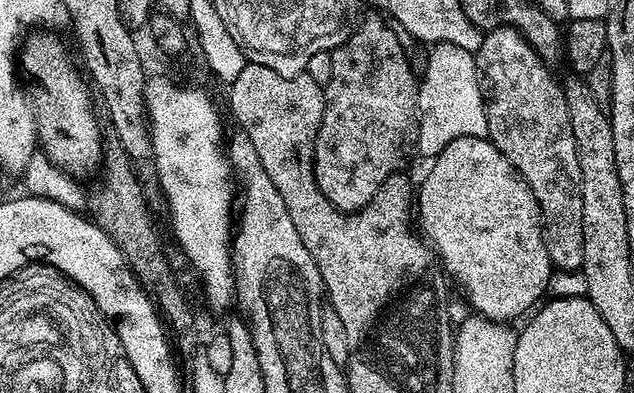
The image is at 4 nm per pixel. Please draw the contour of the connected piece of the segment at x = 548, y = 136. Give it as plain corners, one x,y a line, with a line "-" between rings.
496,28
487,31
482,37
482,45
478,51
474,53
474,61
476,62
476,78
480,86
480,94
484,102
484,110
488,118
488,139
491,144
496,146
496,150
500,150
500,154
510,163
515,172
521,176
523,182
530,187
530,193
536,198
540,215
542,218
542,236
546,240
546,249
548,250
548,258
551,265
555,269
558,268
562,272
577,273
584,262
584,234
582,233
582,219
584,218
584,202
580,194
580,158
576,158
576,138
572,138
572,122
568,118
568,106
566,105
566,94
563,87
557,84
550,77
550,71
545,61
539,59
538,55
531,46
514,28

